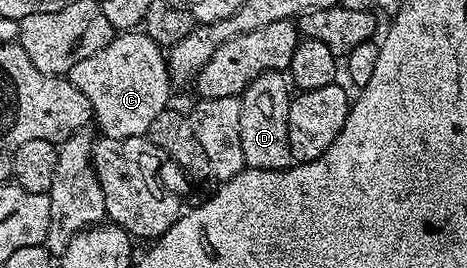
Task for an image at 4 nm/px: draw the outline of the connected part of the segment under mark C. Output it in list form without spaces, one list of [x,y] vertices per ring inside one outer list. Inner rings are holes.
[[[123,30],[112,36],[109,46],[77,62],[69,79],[89,98],[94,123],[99,123],[103,127],[102,135],[109,138],[146,136],[153,118],[169,107],[167,99],[173,91],[164,49],[142,30]]]

